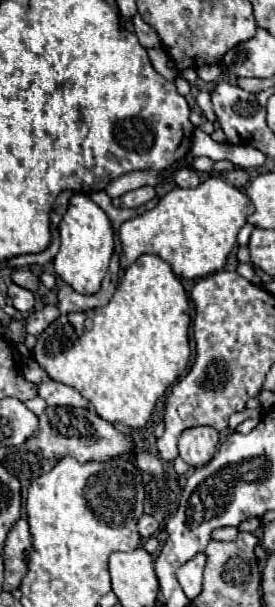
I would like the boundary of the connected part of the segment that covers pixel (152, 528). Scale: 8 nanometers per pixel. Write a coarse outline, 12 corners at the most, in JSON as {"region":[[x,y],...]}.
{"region":[[147,514],[137,522],[143,540],[159,532],[159,522]]}

